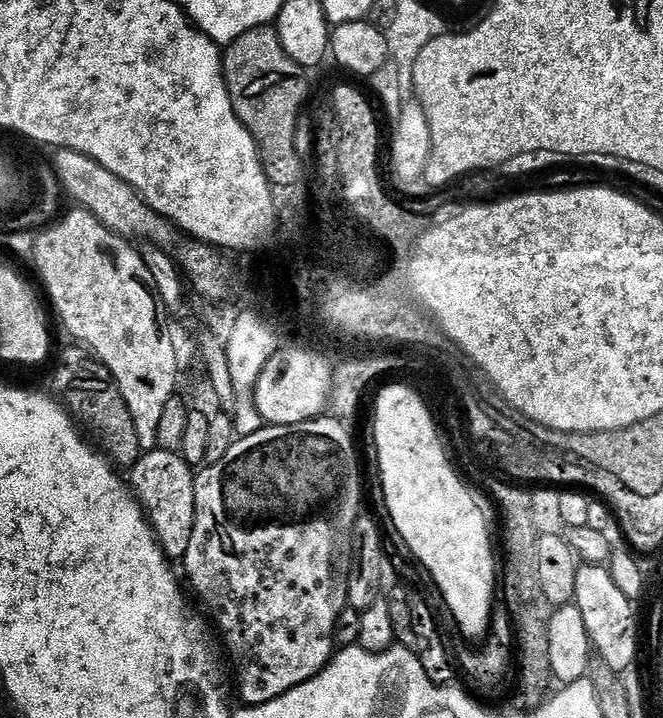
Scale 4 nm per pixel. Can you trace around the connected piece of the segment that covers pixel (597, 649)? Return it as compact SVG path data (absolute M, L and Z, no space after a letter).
M604 564L581 565L574 603L578 610L582 610L588 638L592 642L595 655L604 659L601 660L603 667L612 668L619 674L633 667L637 663L636 655L640 652L640 616L636 613L637 605L622 594Z

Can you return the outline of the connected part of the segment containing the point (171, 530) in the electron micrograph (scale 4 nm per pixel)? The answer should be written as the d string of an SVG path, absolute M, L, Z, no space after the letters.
M153 450L143 453L130 469L131 491L144 509L165 557L172 562L183 561L196 525L196 478L194 468L184 458L179 452Z

